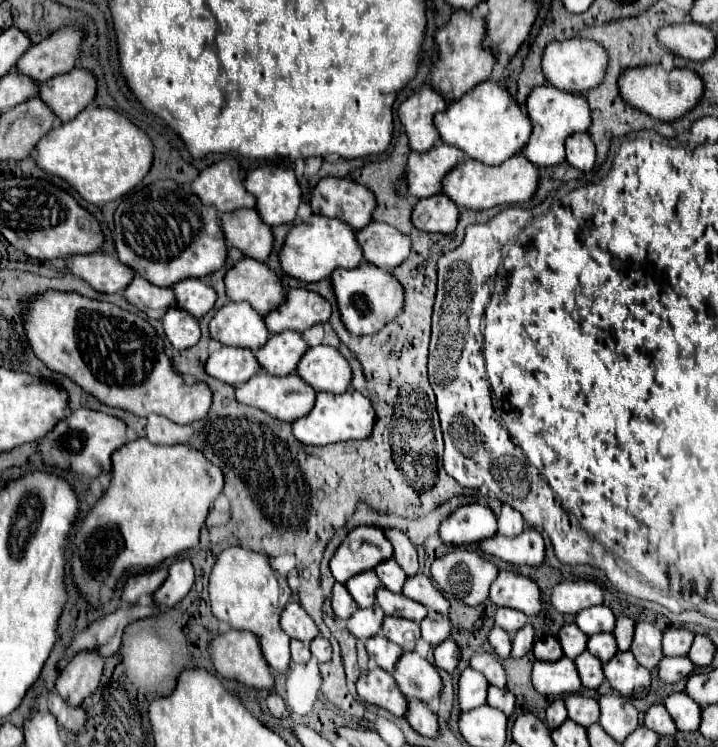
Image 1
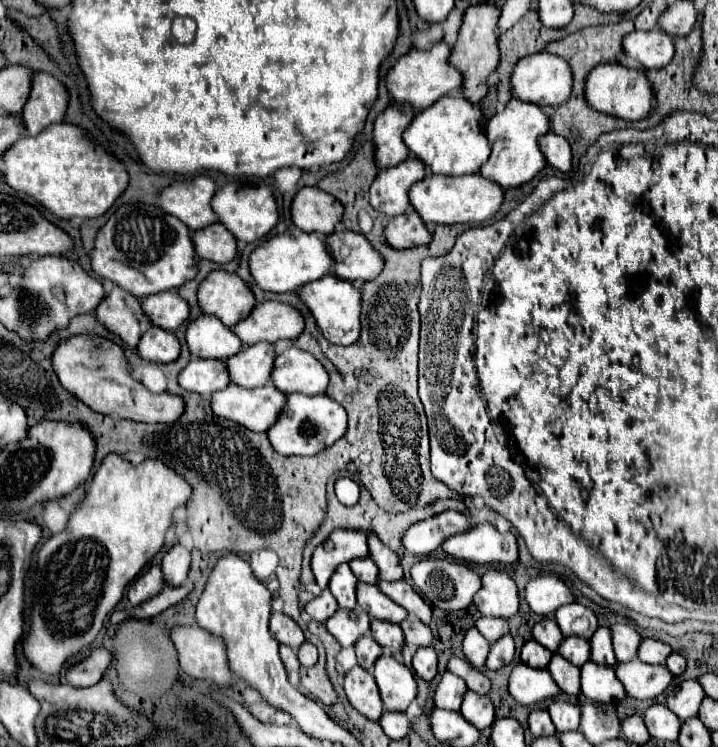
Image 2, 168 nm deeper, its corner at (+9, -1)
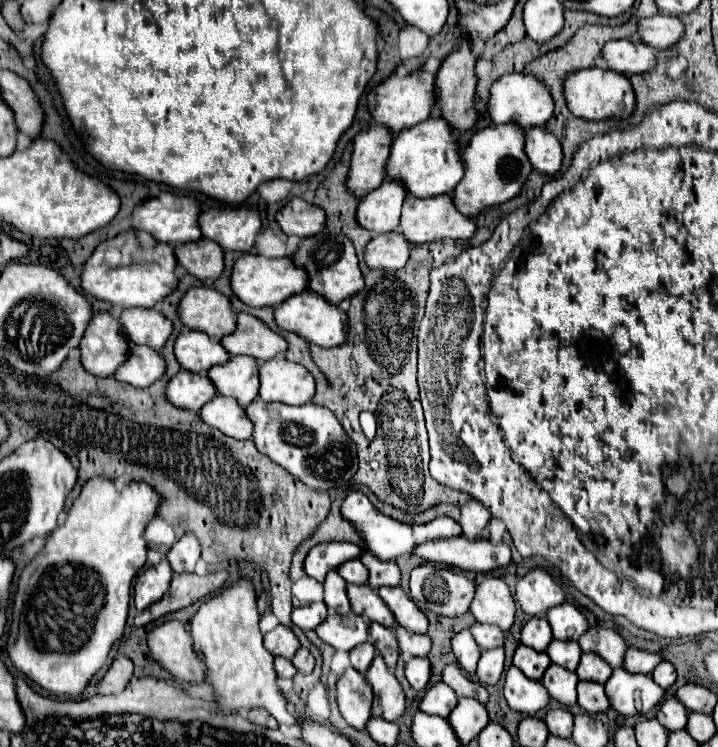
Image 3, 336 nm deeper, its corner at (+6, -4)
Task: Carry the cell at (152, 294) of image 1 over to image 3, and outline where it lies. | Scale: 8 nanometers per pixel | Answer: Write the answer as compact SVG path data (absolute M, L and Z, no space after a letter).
M110 310L92 316L80 342L82 364L94 376L110 376L128 358L130 344L120 336L120 324Z

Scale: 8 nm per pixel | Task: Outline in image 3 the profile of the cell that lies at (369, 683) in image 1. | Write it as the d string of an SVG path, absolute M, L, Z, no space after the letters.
M348 668L338 680L338 708L350 726L356 730L366 728L372 718L372 700L372 688L368 688L364 674Z

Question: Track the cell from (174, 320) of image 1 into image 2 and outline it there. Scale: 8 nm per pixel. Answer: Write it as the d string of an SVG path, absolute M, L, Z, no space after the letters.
M149 327L137 345L137 353L149 363L173 363L179 357L181 343L173 333Z

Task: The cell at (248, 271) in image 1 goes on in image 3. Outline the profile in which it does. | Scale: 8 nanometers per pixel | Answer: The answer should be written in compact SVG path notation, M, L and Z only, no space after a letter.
M196 286L180 300L178 314L192 330L206 332L212 340L222 340L236 330L236 312L228 296L210 286Z

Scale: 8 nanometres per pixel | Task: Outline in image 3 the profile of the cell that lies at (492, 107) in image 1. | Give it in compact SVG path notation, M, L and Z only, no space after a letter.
M428 118L396 136L388 160L388 176L402 180L406 190L418 198L448 194L464 176L460 152L458 136L448 128L448 122L444 118Z

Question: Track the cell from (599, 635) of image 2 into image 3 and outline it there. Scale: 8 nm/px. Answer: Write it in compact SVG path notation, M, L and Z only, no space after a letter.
M586 652L586 654L582 654L576 674L580 680L592 680L592 682L604 684L610 678L612 668L606 660L600 660L600 656L596 656L594 652Z

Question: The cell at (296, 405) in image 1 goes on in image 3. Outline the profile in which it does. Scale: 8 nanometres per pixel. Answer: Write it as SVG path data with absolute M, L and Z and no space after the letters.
M216 396L208 404L204 404L200 416L208 426L218 428L226 436L238 440L252 438L252 420L244 416L244 408L240 408L240 404L236 404L236 400L232 400L230 396Z

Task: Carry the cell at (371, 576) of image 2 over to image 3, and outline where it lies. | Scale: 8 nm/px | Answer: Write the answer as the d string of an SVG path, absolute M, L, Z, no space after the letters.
M348 560L338 568L338 574L344 576L350 584L366 584L368 582L368 568L360 564L360 560Z

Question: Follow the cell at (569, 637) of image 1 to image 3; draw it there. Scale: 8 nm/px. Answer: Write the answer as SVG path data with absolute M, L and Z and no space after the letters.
M530 618L526 622L526 626L522 628L520 640L524 646L530 646L538 652L544 652L548 648L548 644L554 640L548 620L546 618Z

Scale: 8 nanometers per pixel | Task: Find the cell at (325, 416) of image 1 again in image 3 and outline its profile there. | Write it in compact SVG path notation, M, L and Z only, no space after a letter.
M252 402L246 414L254 422L254 442L260 452L270 456L276 464L284 466L290 474L316 490L348 486L358 470L356 446L340 446L348 442L348 436L336 416L318 404L262 404Z

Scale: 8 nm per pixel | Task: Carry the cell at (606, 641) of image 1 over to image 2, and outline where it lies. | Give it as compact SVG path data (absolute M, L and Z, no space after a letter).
M567 637L561 641L557 653L567 659L569 663L581 667L583 663L589 661L589 643L581 637Z

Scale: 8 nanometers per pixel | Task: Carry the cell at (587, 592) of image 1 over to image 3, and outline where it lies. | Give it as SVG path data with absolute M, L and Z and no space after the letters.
M534 568L518 580L516 598L528 616L544 616L550 608L564 604L566 594L548 572Z

